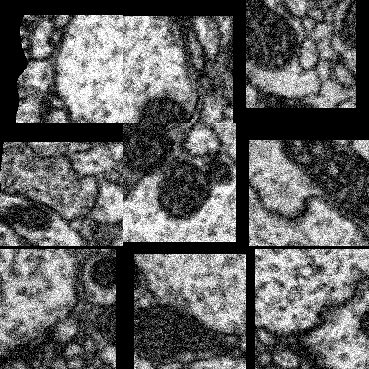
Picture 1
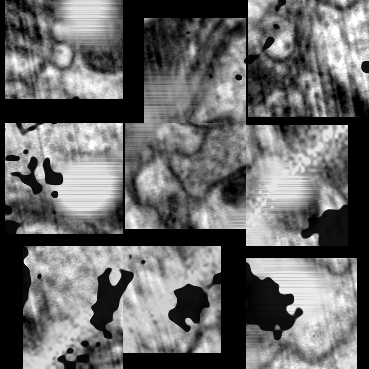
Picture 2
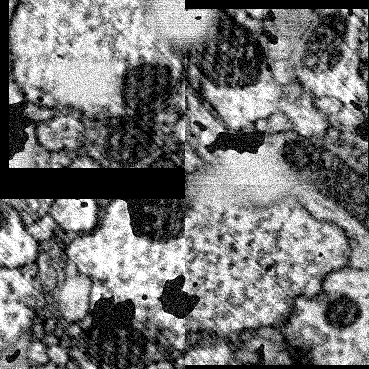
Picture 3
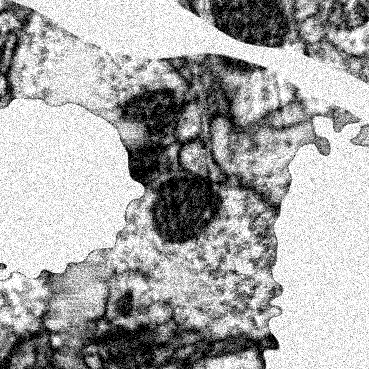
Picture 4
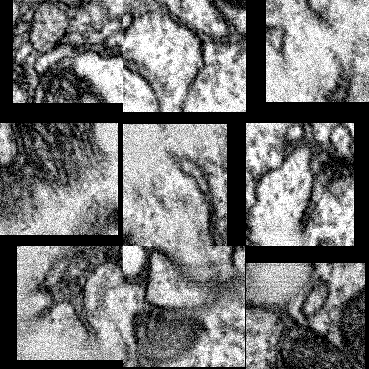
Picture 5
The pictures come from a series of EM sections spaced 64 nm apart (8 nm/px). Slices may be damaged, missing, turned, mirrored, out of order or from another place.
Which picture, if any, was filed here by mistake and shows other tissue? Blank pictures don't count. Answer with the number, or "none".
5

